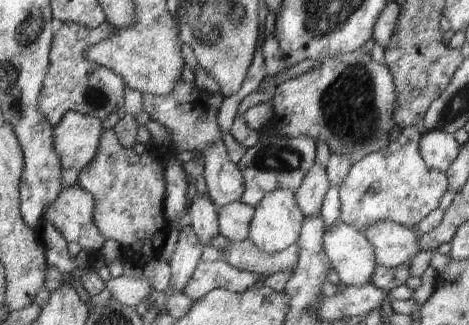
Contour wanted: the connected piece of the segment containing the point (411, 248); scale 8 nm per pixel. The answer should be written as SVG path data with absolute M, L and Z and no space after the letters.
M375 221L361 233L373 247L377 265L393 268L409 262L419 251L416 230L396 222Z

